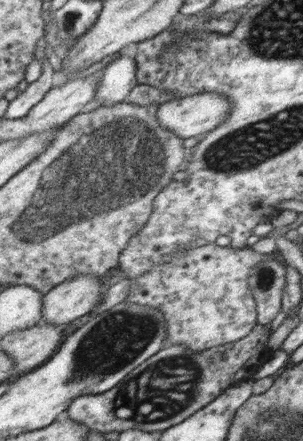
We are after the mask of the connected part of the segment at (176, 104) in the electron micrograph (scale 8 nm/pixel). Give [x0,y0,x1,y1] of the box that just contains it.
[157,92,230,138]

